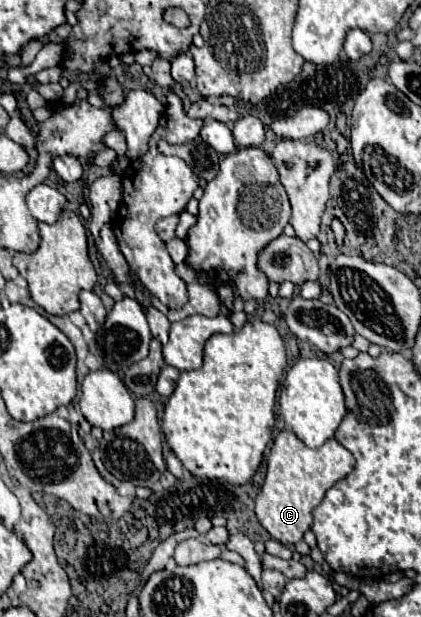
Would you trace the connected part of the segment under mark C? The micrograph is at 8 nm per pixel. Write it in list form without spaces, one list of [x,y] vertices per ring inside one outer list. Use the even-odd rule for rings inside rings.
[[[282,430],[268,456],[268,472],[256,496],[256,516],[272,538],[282,544],[296,544],[314,522],[314,508],[322,502],[328,488],[354,470],[354,456],[336,440],[326,440],[320,448],[308,448],[292,430]]]

